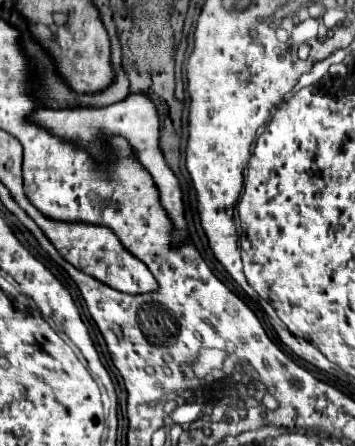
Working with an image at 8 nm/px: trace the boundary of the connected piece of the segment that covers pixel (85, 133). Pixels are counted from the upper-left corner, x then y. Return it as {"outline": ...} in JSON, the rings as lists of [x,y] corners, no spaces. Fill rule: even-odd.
{"outline":[[[144,92],[130,94],[128,98],[124,98],[116,104],[110,104],[106,108],[66,108],[66,110],[44,108],[44,112],[40,112],[40,116],[36,116],[36,120],[40,120],[40,124],[44,124],[44,128],[48,128],[48,132],[56,132],[56,136],[68,136],[68,140],[72,140],[72,144],[88,144],[88,148],[92,148],[92,156],[100,156],[100,160],[108,160],[108,150],[104,148],[102,142],[110,140],[112,136],[124,136],[128,140],[136,160],[152,176],[152,180],[160,192],[160,204],[162,204],[162,208],[166,208],[168,218],[174,224],[172,248],[180,248],[188,240],[190,232],[188,232],[188,224],[186,224],[182,186],[162,154],[160,114],[148,94],[144,94]]]}

